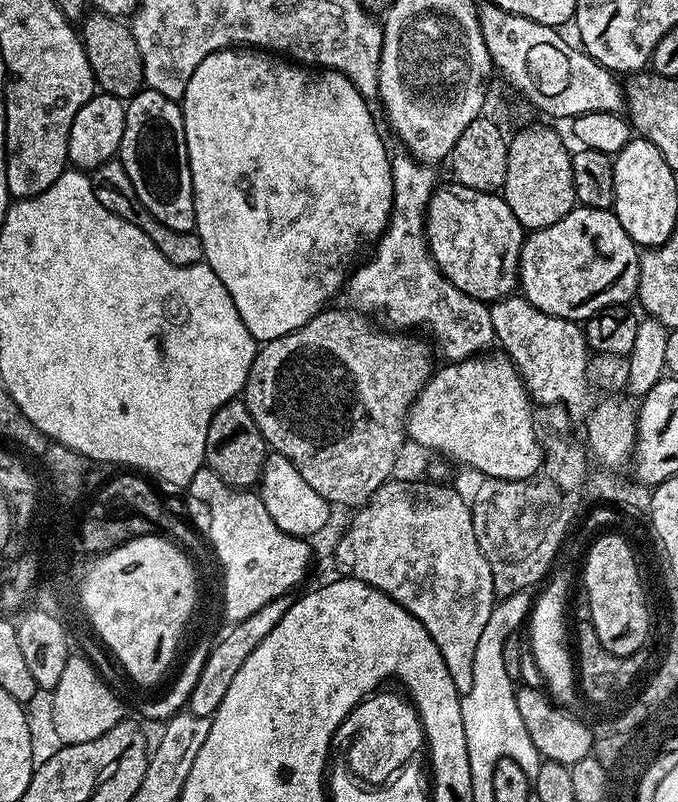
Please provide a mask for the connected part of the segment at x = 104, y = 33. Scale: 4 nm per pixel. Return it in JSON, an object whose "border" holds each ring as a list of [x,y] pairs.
{"border":[[[92,10],[85,15],[78,31],[86,50],[86,58],[90,62],[90,70],[94,70],[99,91],[127,101],[145,87],[142,54],[138,54],[138,42],[134,42],[131,27],[121,17]]]}

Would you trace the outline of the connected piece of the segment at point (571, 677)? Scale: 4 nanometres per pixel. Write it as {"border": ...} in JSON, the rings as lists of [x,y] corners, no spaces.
{"border":[[[555,576],[547,581],[548,589],[541,596],[535,597],[534,607],[530,613],[532,656],[536,659],[536,668],[540,671],[541,678],[548,683],[547,691],[551,699],[560,707],[572,710],[575,709],[576,696],[578,697],[578,672],[574,667],[574,658],[566,658],[570,651],[568,645],[570,628],[564,625],[564,595],[568,592],[568,584],[562,577]]]}

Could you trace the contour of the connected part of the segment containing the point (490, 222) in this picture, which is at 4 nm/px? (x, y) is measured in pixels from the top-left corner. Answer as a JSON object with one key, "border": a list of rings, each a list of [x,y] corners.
{"border":[[[455,182],[441,183],[428,203],[428,213],[424,219],[424,237],[428,240],[428,249],[432,261],[438,270],[466,294],[476,300],[495,302],[511,296],[517,291],[520,275],[520,251],[524,245],[526,230],[514,218],[514,210],[504,201],[503,195],[482,190],[470,190]]]}

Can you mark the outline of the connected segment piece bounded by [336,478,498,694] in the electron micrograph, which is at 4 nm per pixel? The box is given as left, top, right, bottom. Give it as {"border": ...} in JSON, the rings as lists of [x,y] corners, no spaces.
{"border":[[[393,478],[385,482],[370,497],[368,503],[353,515],[356,517],[353,518],[352,525],[341,534],[340,541],[336,544],[336,568],[340,571],[337,573],[341,577],[366,582],[372,588],[377,588],[379,592],[389,596],[394,602],[398,602],[410,614],[414,614],[414,618],[418,618],[418,622],[422,622],[422,626],[426,626],[426,634],[430,634],[430,638],[434,638],[434,646],[438,646],[438,650],[442,654],[442,662],[446,662],[446,671],[450,673],[450,679],[453,680],[457,690],[463,694],[470,690],[470,686],[474,682],[474,650],[478,647],[478,638],[486,627],[486,622],[490,618],[498,597],[494,590],[494,578],[490,574],[490,562],[486,562],[486,558],[478,546],[478,538],[474,538],[471,503],[465,497],[463,500],[454,489],[447,488],[449,486],[447,483],[424,480]]]}

